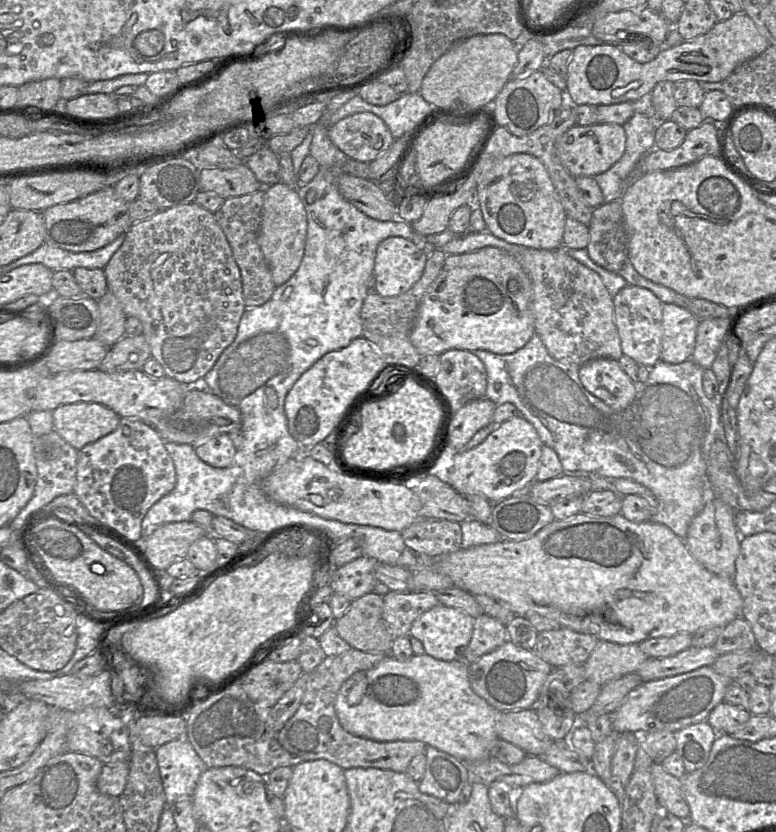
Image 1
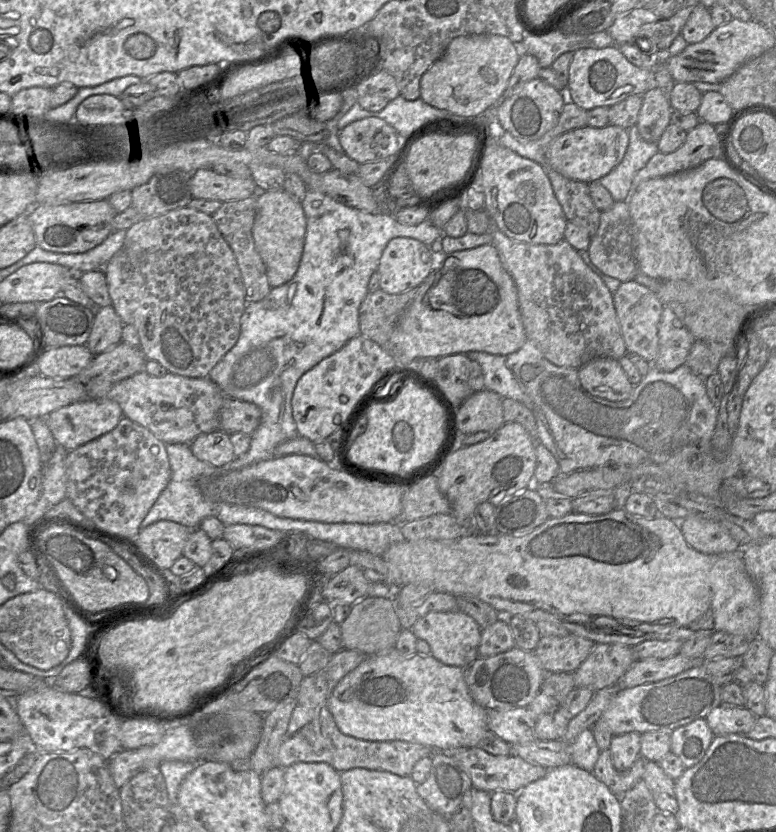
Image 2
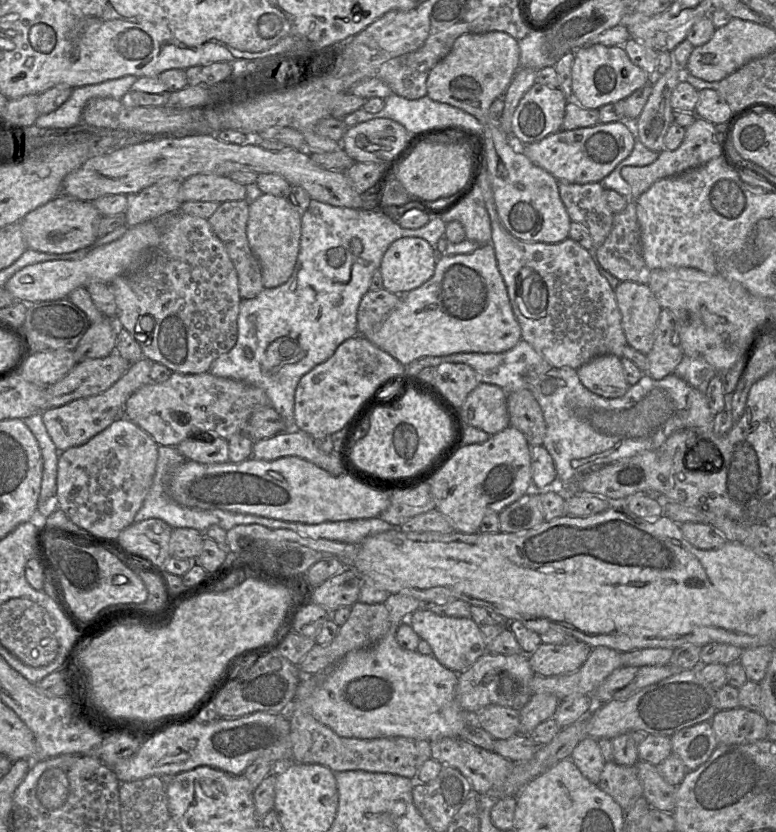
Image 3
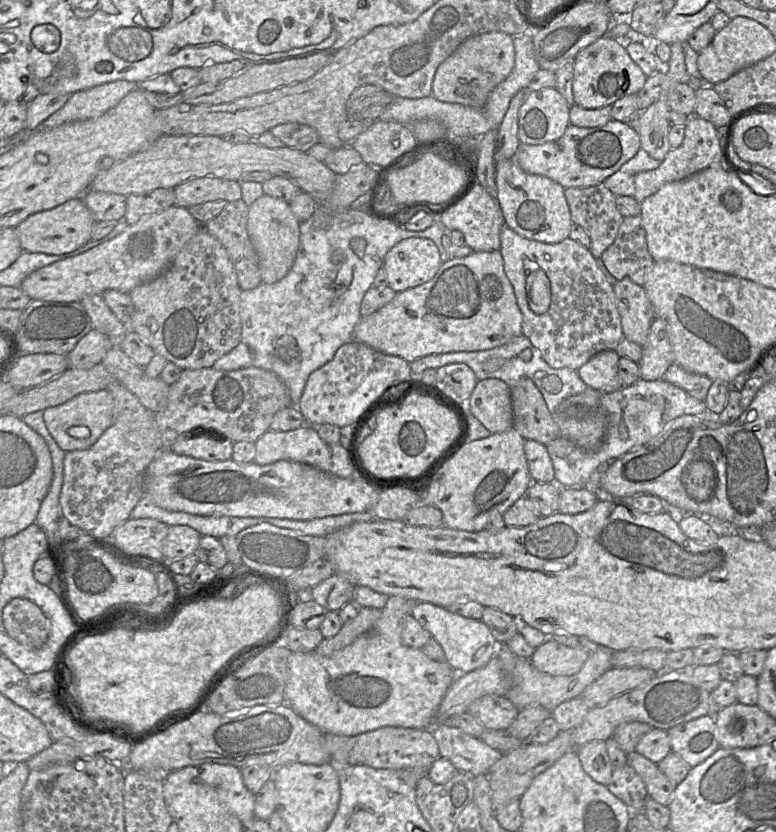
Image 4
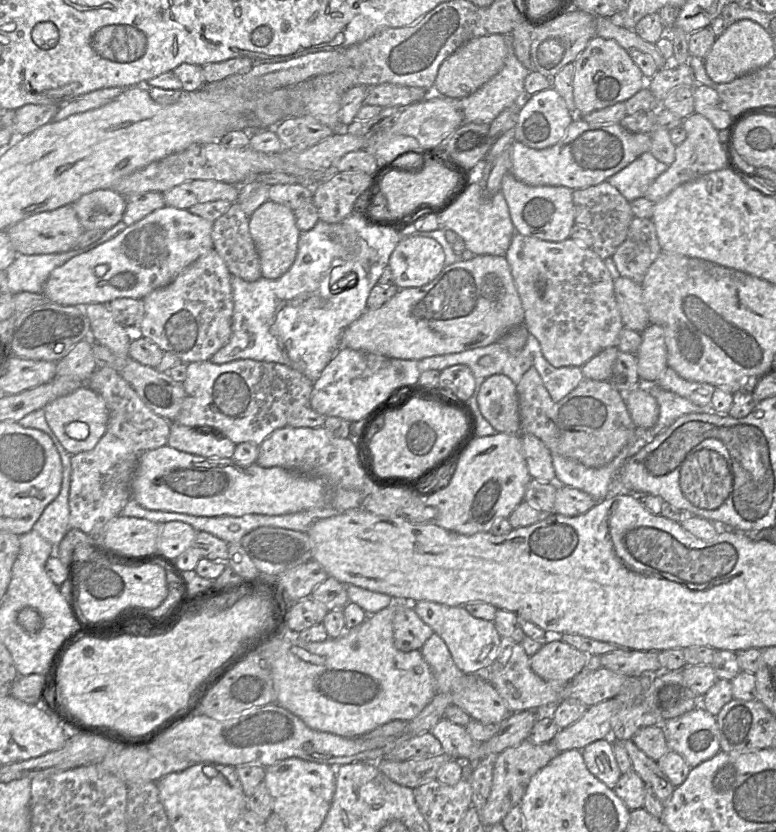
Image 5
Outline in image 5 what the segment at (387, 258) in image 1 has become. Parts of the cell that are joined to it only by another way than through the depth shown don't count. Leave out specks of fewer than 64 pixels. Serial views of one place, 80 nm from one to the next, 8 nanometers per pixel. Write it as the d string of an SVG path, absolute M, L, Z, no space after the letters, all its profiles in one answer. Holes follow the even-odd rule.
M404 237L390 255L394 284L399 289L421 287L430 283L445 267L445 253L433 238Z

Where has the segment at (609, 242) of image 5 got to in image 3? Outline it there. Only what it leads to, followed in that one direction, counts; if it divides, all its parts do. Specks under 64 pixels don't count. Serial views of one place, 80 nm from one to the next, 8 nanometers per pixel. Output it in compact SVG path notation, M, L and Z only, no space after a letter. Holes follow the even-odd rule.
M558 181L560 198L571 222L577 222L588 231L593 250L608 237L614 213L608 207L604 188L600 183L572 184Z

